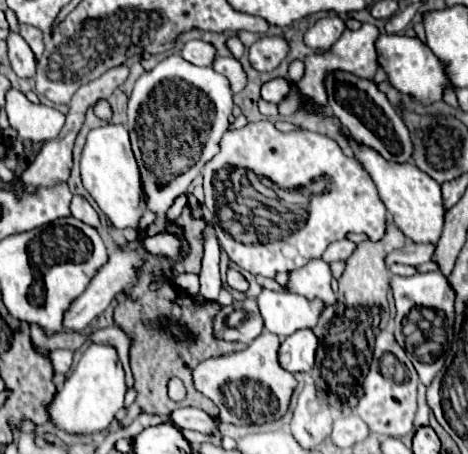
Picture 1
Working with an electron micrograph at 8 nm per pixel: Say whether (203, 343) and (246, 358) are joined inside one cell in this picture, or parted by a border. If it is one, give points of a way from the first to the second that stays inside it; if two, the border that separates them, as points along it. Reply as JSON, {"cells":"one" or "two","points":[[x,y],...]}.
{"cells":"two","points":[[218,418],[217,405],[210,402],[210,399],[207,399],[195,389],[192,380],[193,369],[202,360],[241,350],[245,345]]}

